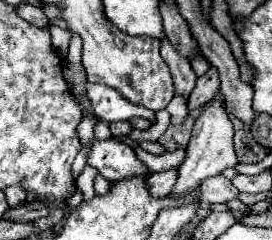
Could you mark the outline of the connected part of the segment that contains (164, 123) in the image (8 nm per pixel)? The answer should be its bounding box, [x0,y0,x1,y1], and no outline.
[119,111,168,142]

